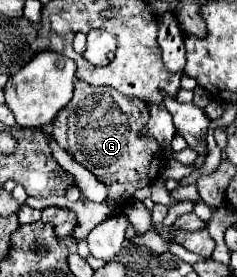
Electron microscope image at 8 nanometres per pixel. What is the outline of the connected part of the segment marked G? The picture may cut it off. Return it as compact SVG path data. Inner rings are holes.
M76 81L72 101L52 121L52 135L76 163L92 171L106 187L106 205L122 209L140 187L150 185L162 165L162 147L144 133L148 107L140 99L126 99L112 87L90 87Z

